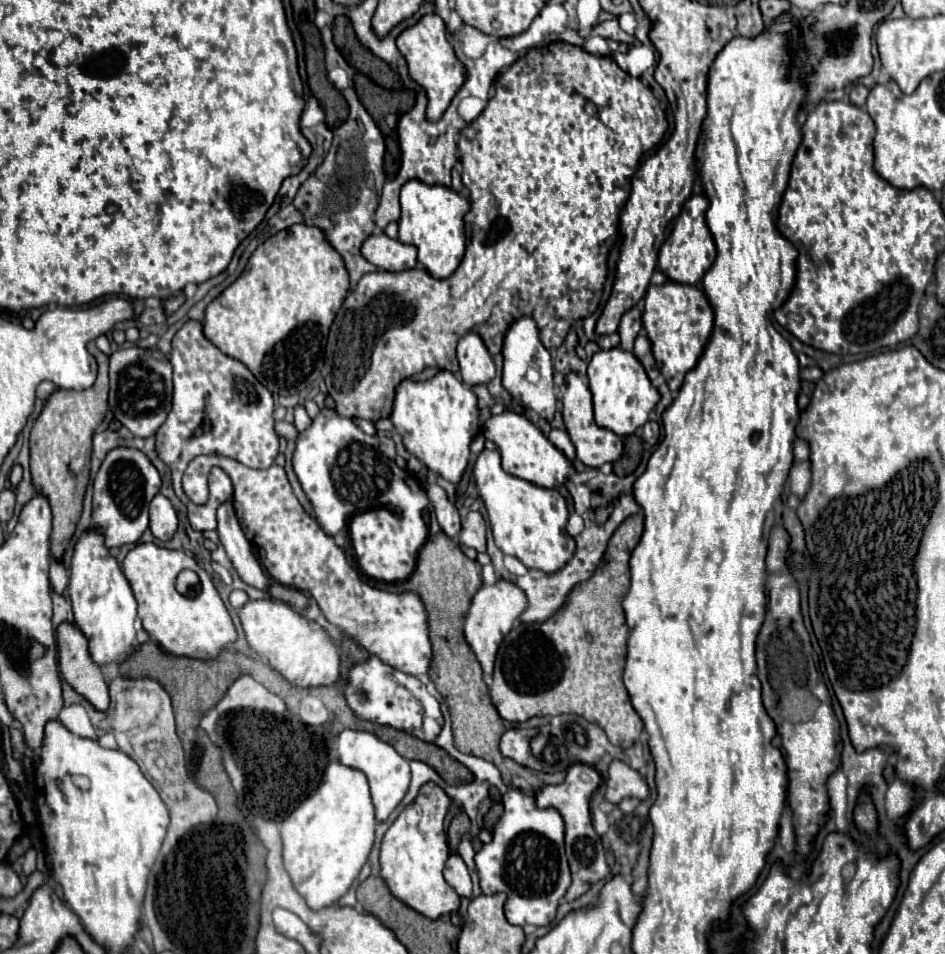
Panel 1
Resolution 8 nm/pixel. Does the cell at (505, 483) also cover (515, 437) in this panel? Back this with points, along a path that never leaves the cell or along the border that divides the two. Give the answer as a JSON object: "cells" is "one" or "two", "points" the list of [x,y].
{"cells":"two","points":[[497,449],[501,455],[501,466],[505,472],[545,488]]}

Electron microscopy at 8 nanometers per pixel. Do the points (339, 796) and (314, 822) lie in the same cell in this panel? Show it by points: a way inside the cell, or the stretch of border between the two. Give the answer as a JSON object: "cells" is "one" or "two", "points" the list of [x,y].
{"cells":"one","points":[[330,810]]}

